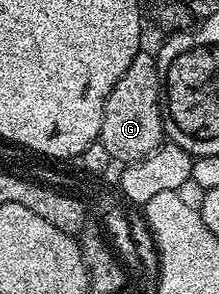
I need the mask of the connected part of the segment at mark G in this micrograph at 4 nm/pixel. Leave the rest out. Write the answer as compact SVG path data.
M138 52L136 59L132 59L128 71L124 71L124 75L120 75L116 87L112 87L112 91L106 100L106 110L102 113L101 143L107 148L111 158L118 160L119 157L122 163L141 161L143 157L154 152L164 141L162 106L160 104L160 74L155 54L146 52Z

